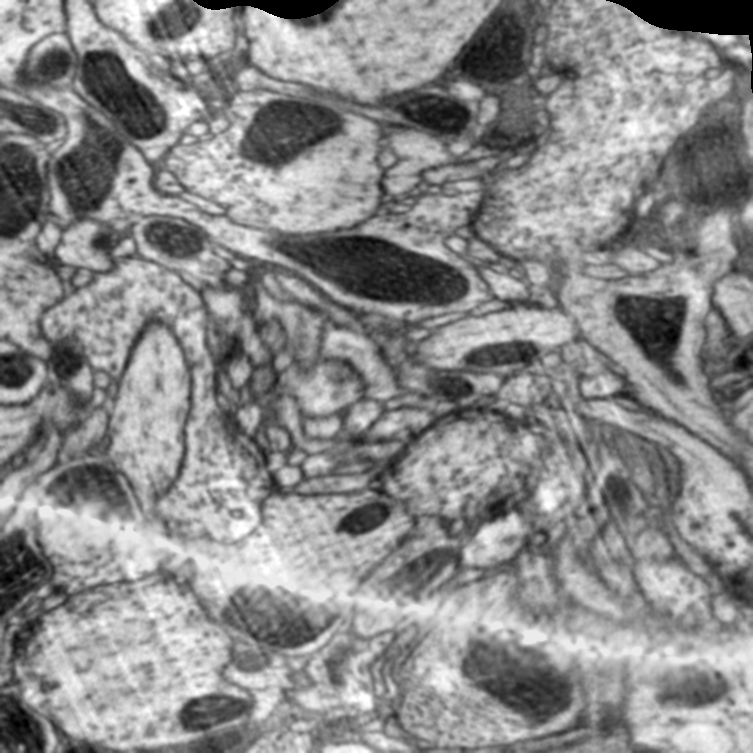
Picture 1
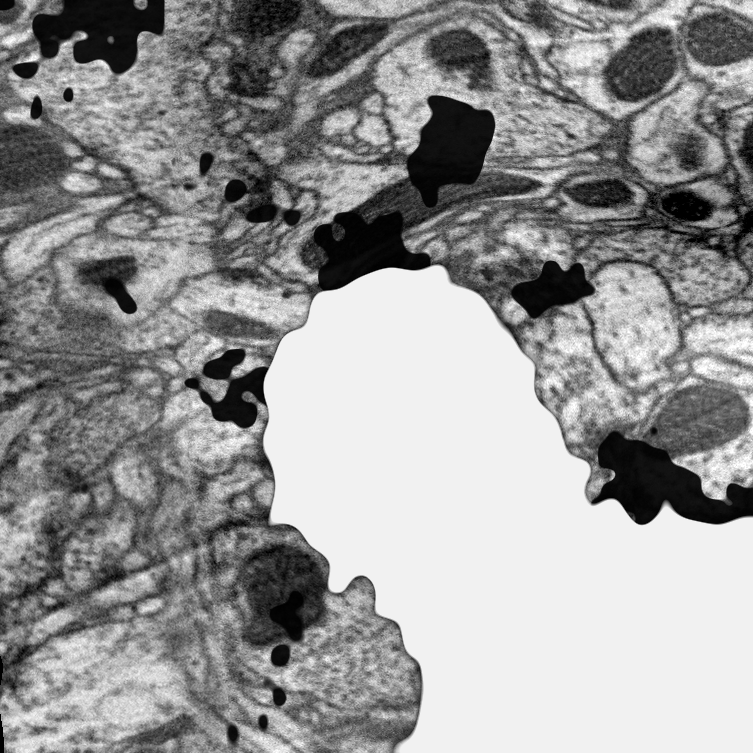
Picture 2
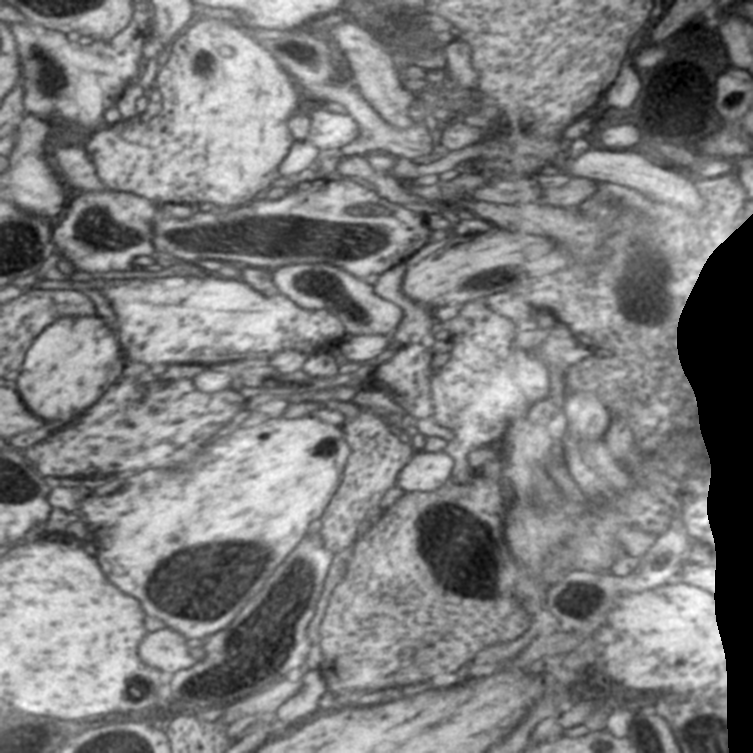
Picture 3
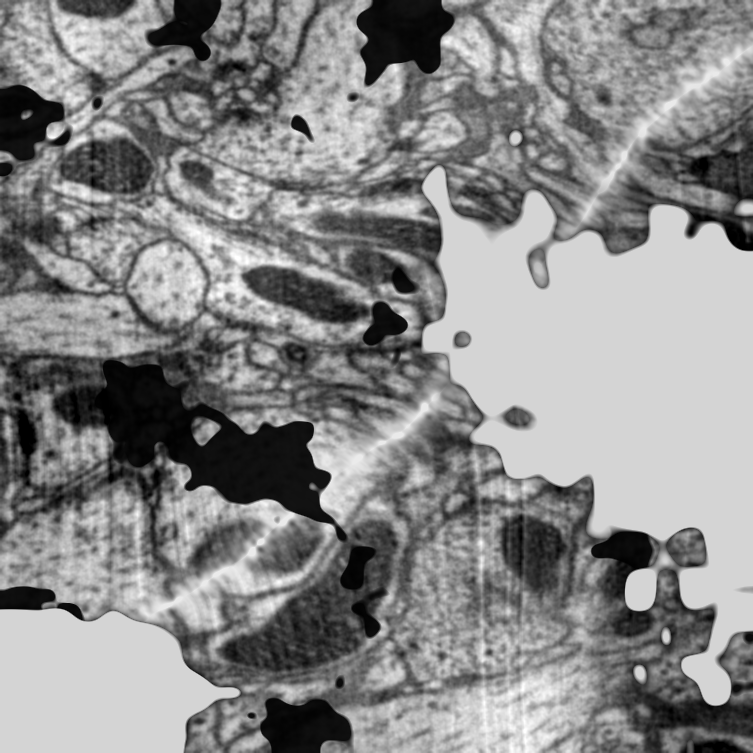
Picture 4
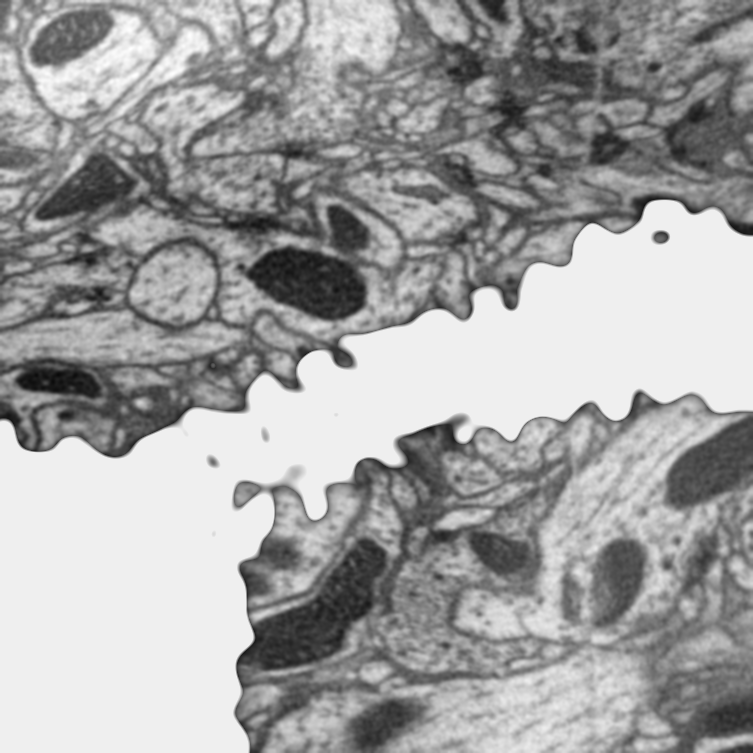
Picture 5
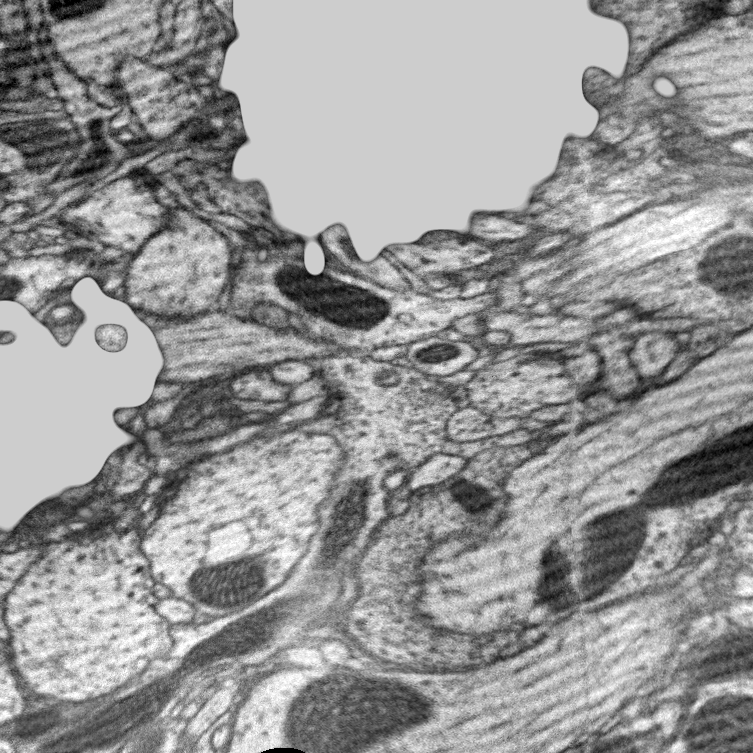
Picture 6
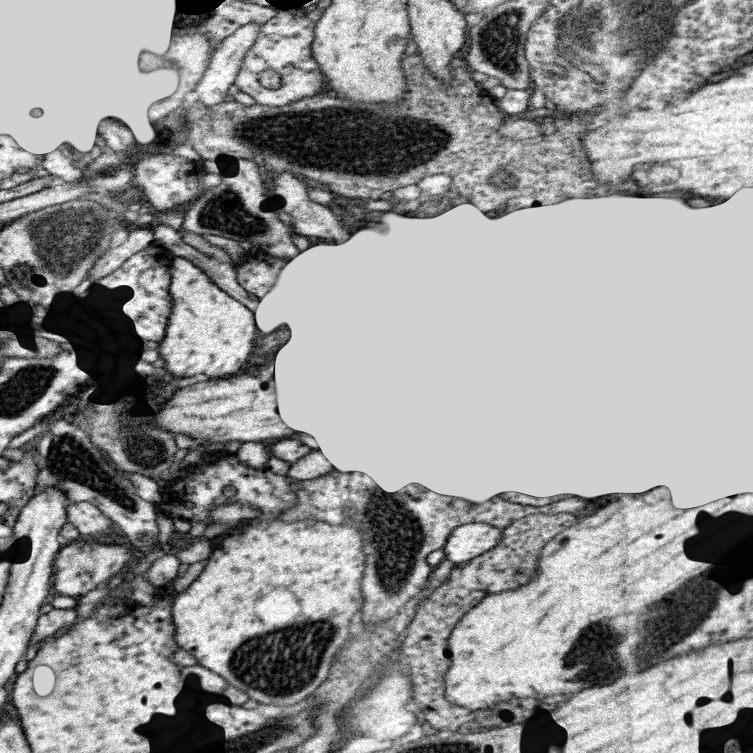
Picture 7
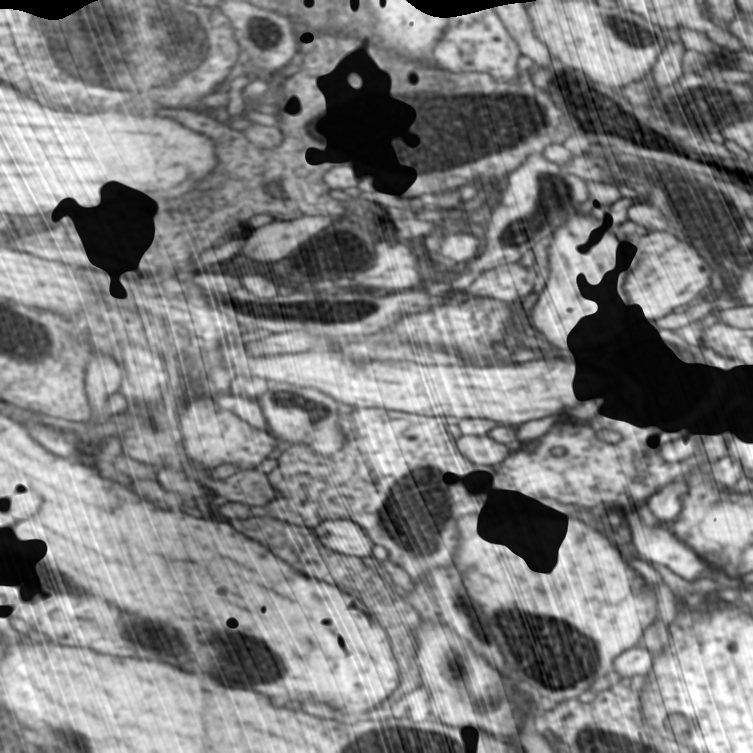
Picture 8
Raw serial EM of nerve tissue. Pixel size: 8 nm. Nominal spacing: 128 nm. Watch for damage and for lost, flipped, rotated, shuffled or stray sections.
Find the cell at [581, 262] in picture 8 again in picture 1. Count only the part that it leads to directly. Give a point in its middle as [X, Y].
[147, 441]

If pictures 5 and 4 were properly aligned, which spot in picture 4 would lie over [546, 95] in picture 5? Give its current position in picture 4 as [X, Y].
[561, 125]

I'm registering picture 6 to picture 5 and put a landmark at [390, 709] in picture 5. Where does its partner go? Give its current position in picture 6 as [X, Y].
[357, 699]

